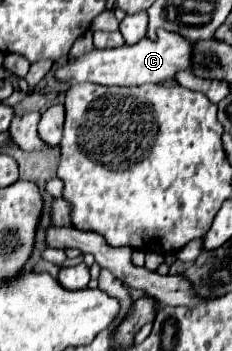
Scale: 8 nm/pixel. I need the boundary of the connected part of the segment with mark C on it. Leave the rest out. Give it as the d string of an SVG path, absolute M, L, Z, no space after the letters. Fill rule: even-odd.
M159 30L157 40L143 38L137 44L123 44L111 50L91 50L65 66L55 70L55 80L59 82L93 82L101 86L141 86L141 84L161 84L173 80L177 72L189 70L189 52L191 44L179 34Z

